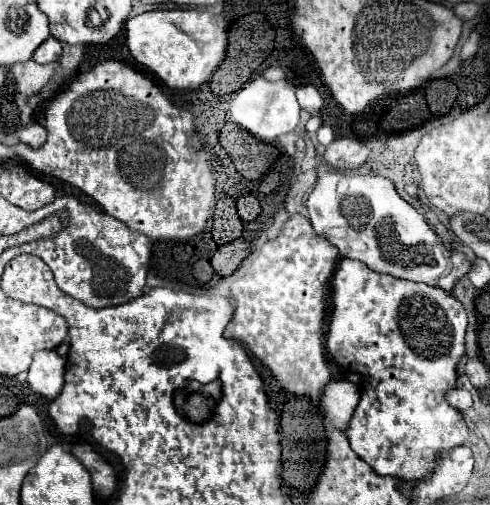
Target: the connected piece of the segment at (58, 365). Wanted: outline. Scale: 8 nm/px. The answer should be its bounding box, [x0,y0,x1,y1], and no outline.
[28,351,64,399]

